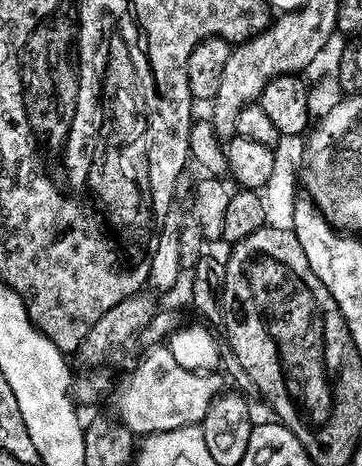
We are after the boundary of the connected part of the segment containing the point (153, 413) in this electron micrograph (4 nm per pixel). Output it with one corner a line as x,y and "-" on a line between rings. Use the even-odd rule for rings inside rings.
163,344
147,350
148,354
139,362
131,379
114,395
114,413
118,421
130,428
136,436
160,434
182,426
198,426
209,412
215,399
224,393
224,375
219,372
200,372
181,368
173,360
173,352
-
119,413
119,414
118,414

